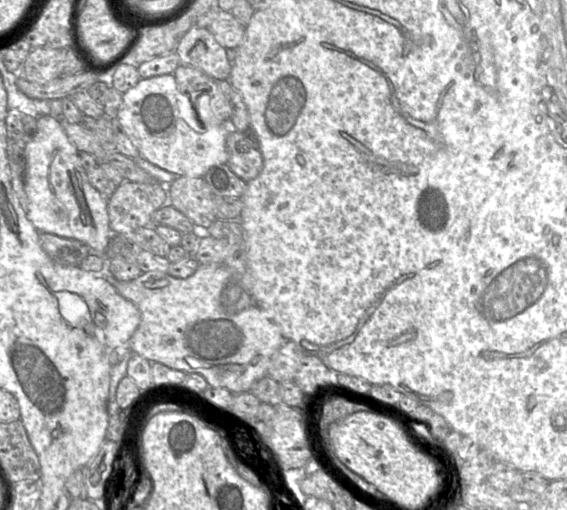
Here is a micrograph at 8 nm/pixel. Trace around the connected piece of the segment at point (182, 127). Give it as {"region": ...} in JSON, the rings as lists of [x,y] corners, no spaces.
{"region":[[[173,74],[140,79],[134,87],[122,94],[116,117],[140,156],[176,176],[203,177],[213,166],[227,164],[226,139],[232,129],[229,120],[226,125],[202,126],[203,132],[196,131],[188,122],[184,122],[179,114],[179,90]]]}

